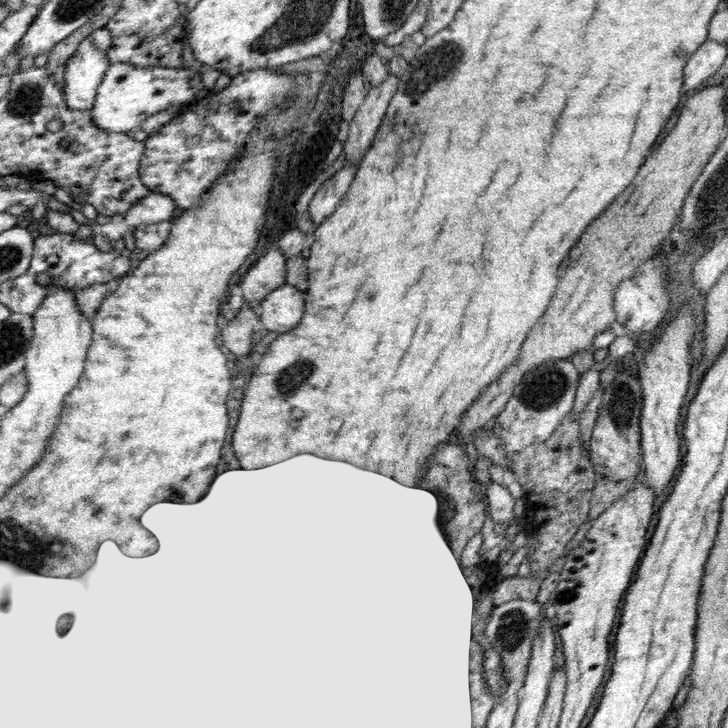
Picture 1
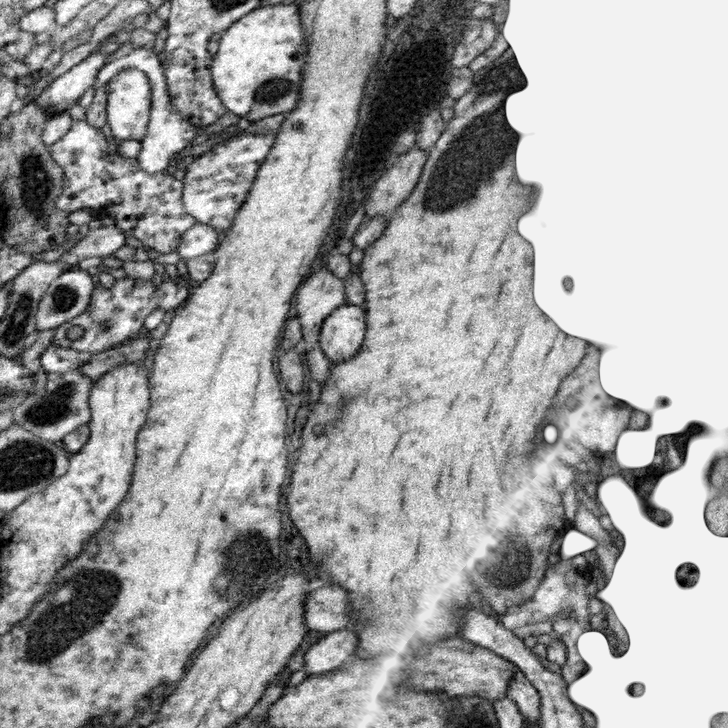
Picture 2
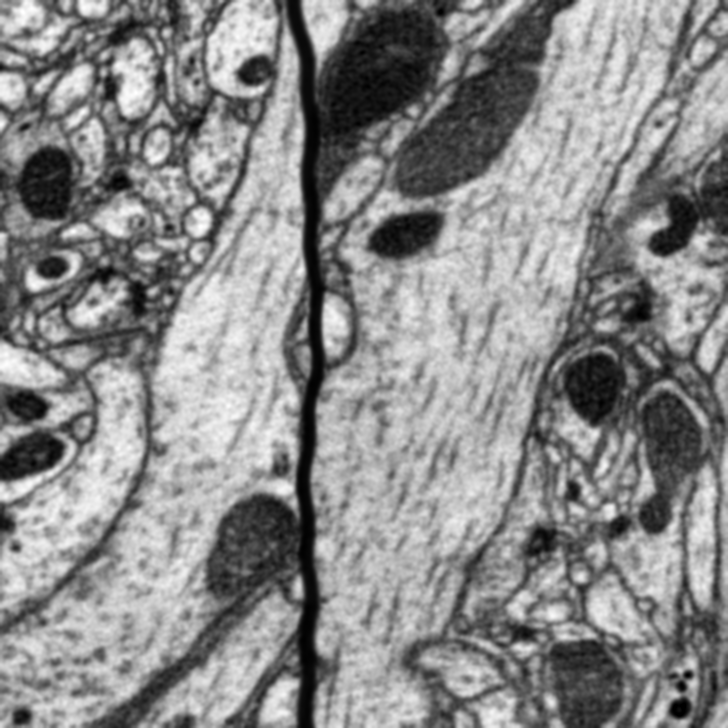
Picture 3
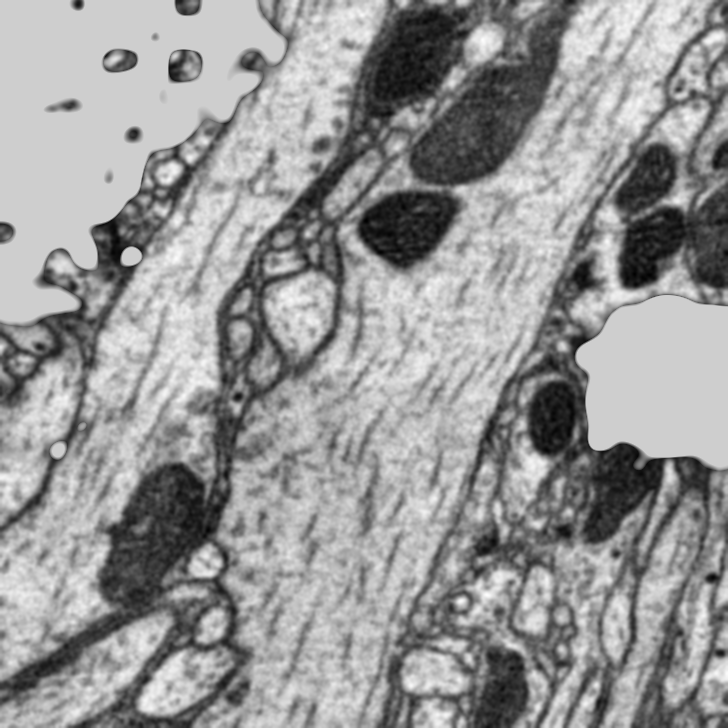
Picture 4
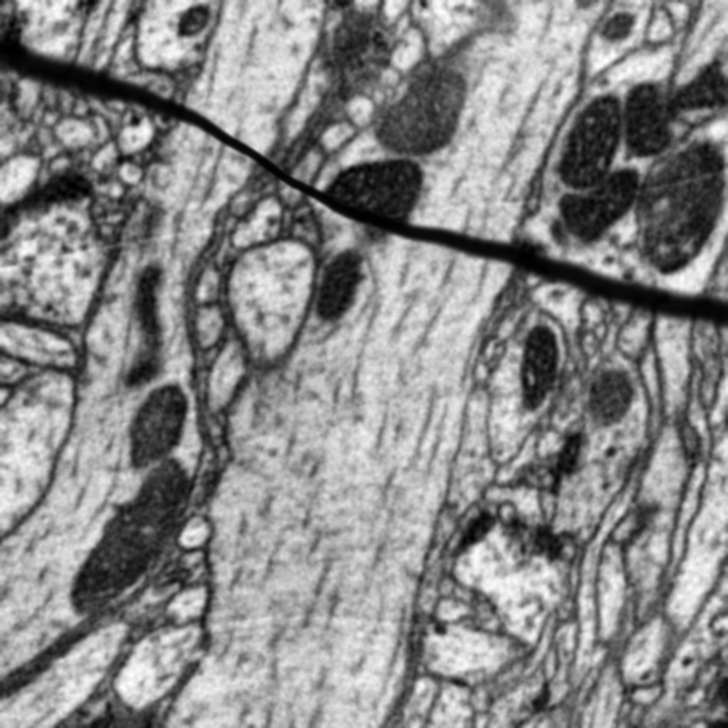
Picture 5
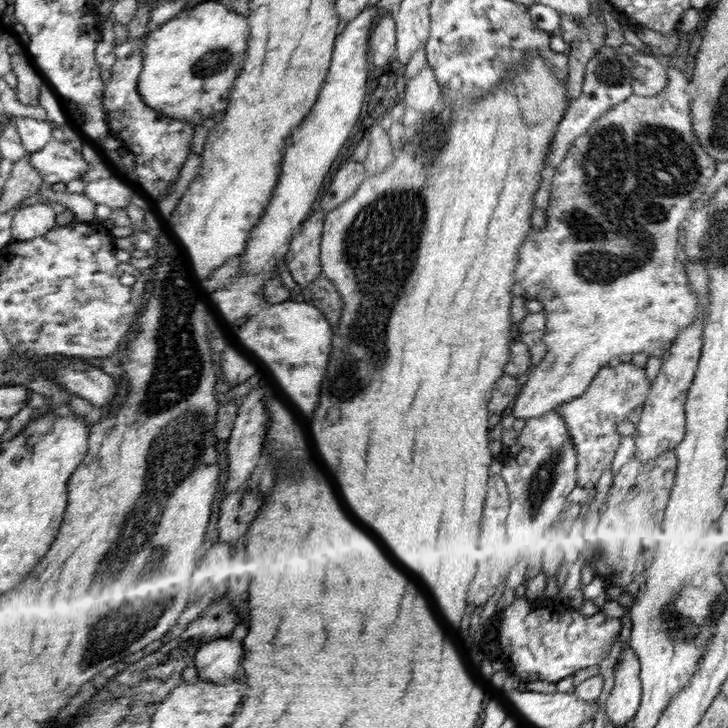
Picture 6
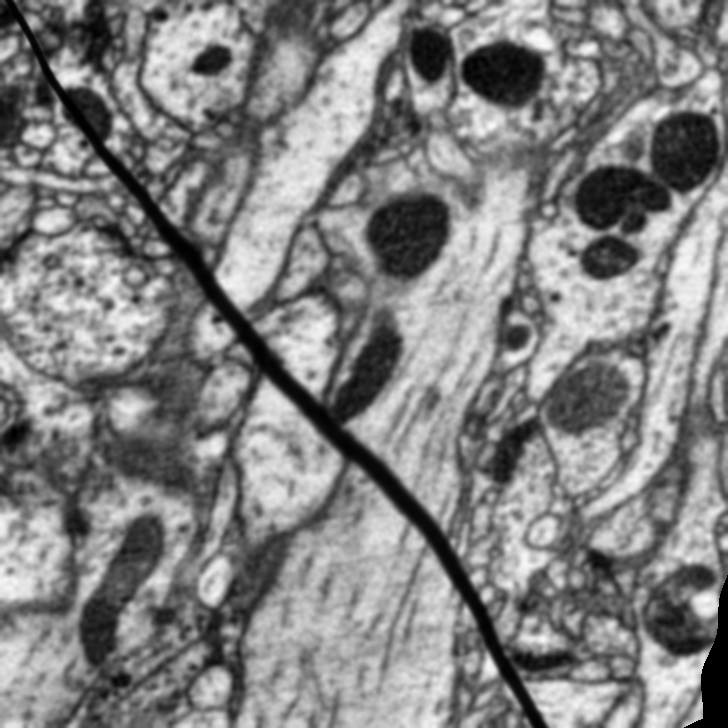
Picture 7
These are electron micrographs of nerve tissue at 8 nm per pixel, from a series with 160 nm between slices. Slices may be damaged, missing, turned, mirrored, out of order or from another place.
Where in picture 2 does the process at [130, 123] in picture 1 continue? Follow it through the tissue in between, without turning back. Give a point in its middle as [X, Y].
[169, 132]

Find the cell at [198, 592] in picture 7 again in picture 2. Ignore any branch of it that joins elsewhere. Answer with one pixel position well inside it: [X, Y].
[326, 609]

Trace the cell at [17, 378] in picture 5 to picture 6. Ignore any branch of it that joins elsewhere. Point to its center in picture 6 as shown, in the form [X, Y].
[4, 401]

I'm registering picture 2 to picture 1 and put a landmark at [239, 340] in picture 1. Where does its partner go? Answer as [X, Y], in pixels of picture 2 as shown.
[295, 365]

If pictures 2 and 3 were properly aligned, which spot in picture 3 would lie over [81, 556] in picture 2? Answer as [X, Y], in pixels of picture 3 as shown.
[79, 543]

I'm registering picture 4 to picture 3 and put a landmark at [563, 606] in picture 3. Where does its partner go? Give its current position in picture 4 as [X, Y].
[490, 611]

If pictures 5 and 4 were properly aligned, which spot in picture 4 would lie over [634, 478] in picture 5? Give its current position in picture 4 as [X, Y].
[646, 555]

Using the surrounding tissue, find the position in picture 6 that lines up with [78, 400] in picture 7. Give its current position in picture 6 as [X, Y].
[74, 395]

